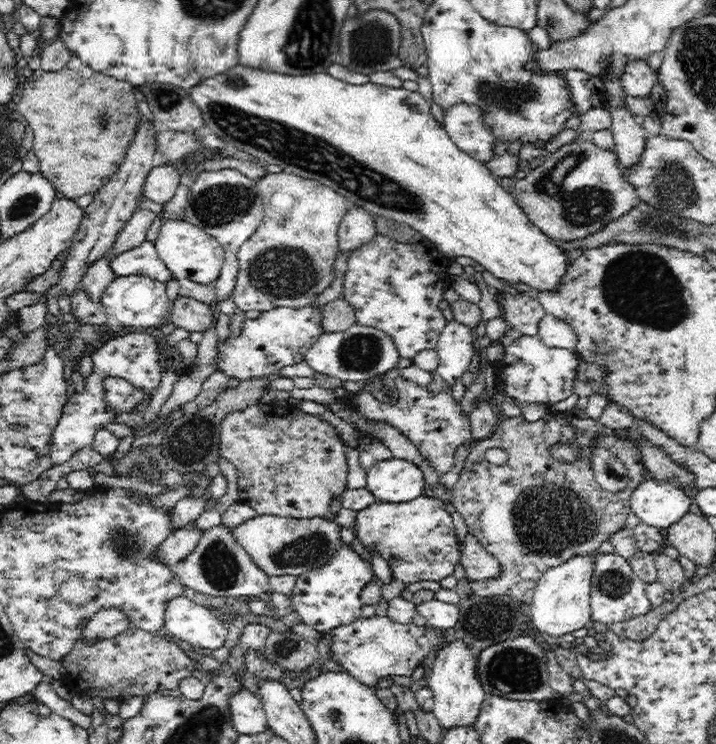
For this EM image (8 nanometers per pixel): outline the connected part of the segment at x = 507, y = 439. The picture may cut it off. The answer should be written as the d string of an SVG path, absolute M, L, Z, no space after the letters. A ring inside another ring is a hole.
M549 411L549 413L544 417L541 418L540 420L538 420L537 422L527 422L526 419L524 419L524 417L522 417L522 415L520 415L519 417L505 417L504 420L496 427L496 431L493 432L492 434L490 434L488 437L486 437L485 439L482 439L482 442L476 442L469 450L468 450L468 454L467 457L465 458L465 464L464 467L459 475L459 479L457 480L457 482L455 483L454 486L452 486L452 492L453 492L453 505L455 506L455 510L457 512L459 512L459 514L461 514L461 516L464 518L465 523L467 524L467 530L470 532L470 534L474 535L476 539L479 540L480 543L482 543L482 546L486 549L486 551L488 551L490 554L493 554L495 557L497 557L497 559L500 561L501 563L501 567L503 568L502 572L501 572L501 576L500 578L496 578L496 579L486 579L484 582L471 582L470 581L470 586L472 589L472 592L474 592L474 594L480 595L480 596L500 596L500 595L508 595L510 596L510 598L512 599L516 599L517 601L520 601L523 605L525 605L525 607L527 607L533 599L533 594L535 591L535 588L537 587L538 581L540 580L540 577L542 576L543 572L546 572L546 570L548 570L549 568L554 568L560 564L564 564L566 562L566 560L570 560L571 557L574 557L578 554L584 554L584 553L596 553L596 551L598 550L598 548L600 548L600 546L602 546L602 542L608 542L610 536L612 536L612 534L614 534L614 532L618 532L619 529L622 529L625 527L624 524L626 524L626 518L628 518L628 514L631 513L631 496L634 492L634 489L643 481L643 472L641 470L641 462L639 462L639 460L641 458L639 458L639 452L638 450L635 450L635 446L631 446L631 444L629 444L629 442L627 442L627 440L624 440L624 442L621 442L621 440L619 440L619 438L615 438L614 435L612 436L600 436L600 438L596 438L598 439L598 442L595 442L595 440L591 440L591 438L588 438L587 436L582 435L582 433L580 433L580 431L578 431L578 429L574 429L574 427L570 427L570 425L568 425L568 421L564 421L564 419L561 416L556 416L556 413L561 413L561 412L556 412L554 411L552 413L552 411ZM558 441L576 441L576 445L578 445L578 447L581 447L581 450L584 452L584 456L582 457L582 461L581 462L574 462L574 463L562 463L562 462L555 462L554 458L551 458L550 454L547 454L547 448L552 445L557 443ZM598 445L598 447L604 447L604 449L613 452L616 456L618 456L618 458L620 459L620 461L622 461L622 464L624 467L626 467L626 474L627 474L627 478L628 478L628 486L626 486L626 488L624 488L624 490L621 490L620 492L610 492L608 490L604 490L598 483L597 483L597 479L596 476L594 476L593 473L593 467L591 464L591 459L589 458L589 456L591 456L592 449ZM490 448L500 448L500 450L505 450L508 453L508 460L506 460L506 464L502 465L502 466L497 466L494 464L491 464L490 462L486 461L486 458L483 456L484 453L486 452L486 450L490 450Z

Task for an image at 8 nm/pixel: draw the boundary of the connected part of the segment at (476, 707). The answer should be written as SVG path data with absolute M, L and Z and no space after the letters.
M454 640L437 655L432 666L432 675L425 684L434 696L434 716L442 728L474 727L482 702L488 694L477 674L478 656L472 653L462 640Z

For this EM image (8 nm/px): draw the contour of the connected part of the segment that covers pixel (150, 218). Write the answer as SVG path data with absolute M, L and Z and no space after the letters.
M138 207L122 231L119 232L118 238L116 238L113 247L109 249L108 255L117 256L124 250L134 248L146 241L146 232L148 232L156 216L157 214L154 212Z

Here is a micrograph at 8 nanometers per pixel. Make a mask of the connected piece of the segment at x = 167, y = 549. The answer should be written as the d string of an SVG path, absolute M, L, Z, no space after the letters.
M194 521L182 528L175 529L160 544L154 557L158 559L158 563L172 568L198 546L202 533L203 531L200 531Z

